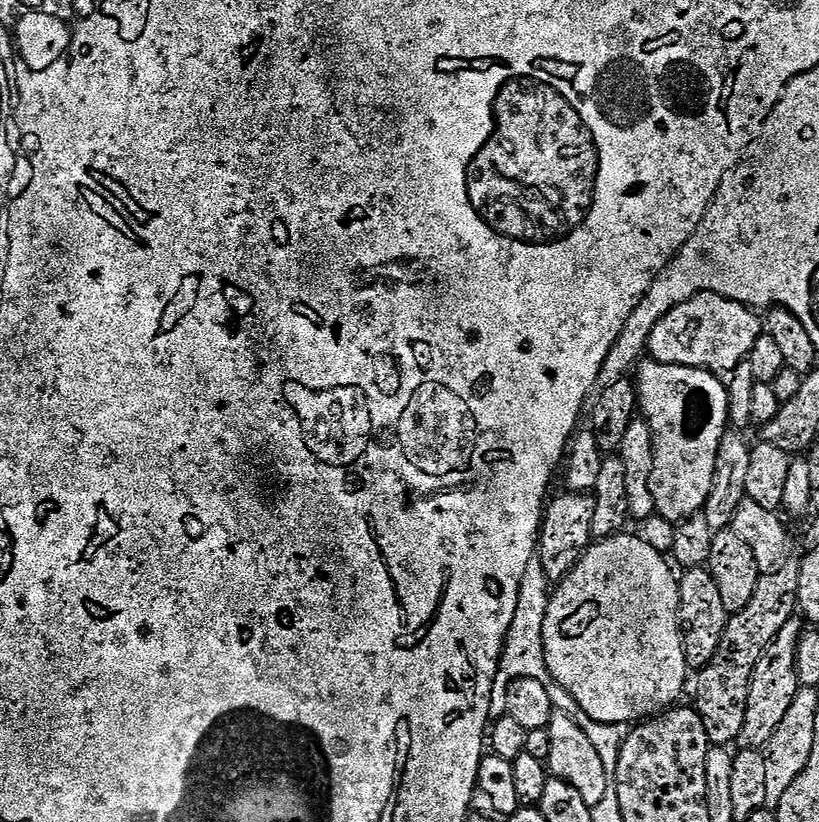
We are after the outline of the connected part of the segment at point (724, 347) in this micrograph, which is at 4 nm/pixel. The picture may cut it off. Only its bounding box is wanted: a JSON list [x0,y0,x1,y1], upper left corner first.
[646,292,762,374]

